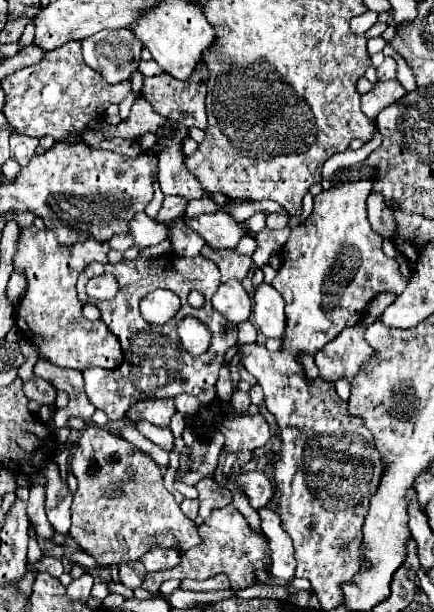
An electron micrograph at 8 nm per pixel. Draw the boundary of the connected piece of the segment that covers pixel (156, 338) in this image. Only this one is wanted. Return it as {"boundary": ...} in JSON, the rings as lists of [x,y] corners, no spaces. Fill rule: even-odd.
{"boundary":[[[166,253],[166,255],[154,257],[154,259],[138,257],[134,261],[120,261],[116,265],[110,265],[110,263],[108,265],[100,265],[100,263],[88,265],[80,273],[78,283],[76,283],[78,299],[82,303],[92,303],[100,309],[102,321],[118,337],[118,341],[124,349],[124,361],[116,369],[102,369],[102,367],[84,369],[84,373],[82,373],[84,387],[86,387],[86,395],[90,399],[90,403],[96,409],[102,409],[108,415],[108,419],[112,419],[112,421],[124,419],[126,411],[132,405],[136,405],[138,401],[176,397],[180,393],[194,395],[204,405],[210,405],[216,399],[216,381],[218,381],[218,371],[222,367],[224,355],[236,343],[236,327],[230,321],[224,321],[224,317],[220,317],[220,313],[216,313],[216,309],[212,309],[212,303],[210,303],[210,297],[214,295],[218,285],[220,285],[220,271],[216,269],[216,263],[206,259],[204,255],[180,257],[176,253]],[[104,271],[112,273],[118,279],[120,289],[112,301],[94,301],[92,297],[86,295],[84,287],[92,275],[100,275]],[[154,289],[170,289],[182,299],[182,311],[166,325],[150,325],[142,319],[140,311],[136,311],[136,313],[132,311],[132,309],[138,309],[138,303]],[[192,289],[198,289],[204,293],[204,297],[206,297],[204,307],[192,309],[188,305],[186,297]],[[184,317],[198,317],[202,323],[208,325],[208,329],[212,333],[212,343],[210,343],[208,351],[198,357],[190,355],[182,347],[180,337],[176,333],[176,323]]]}

